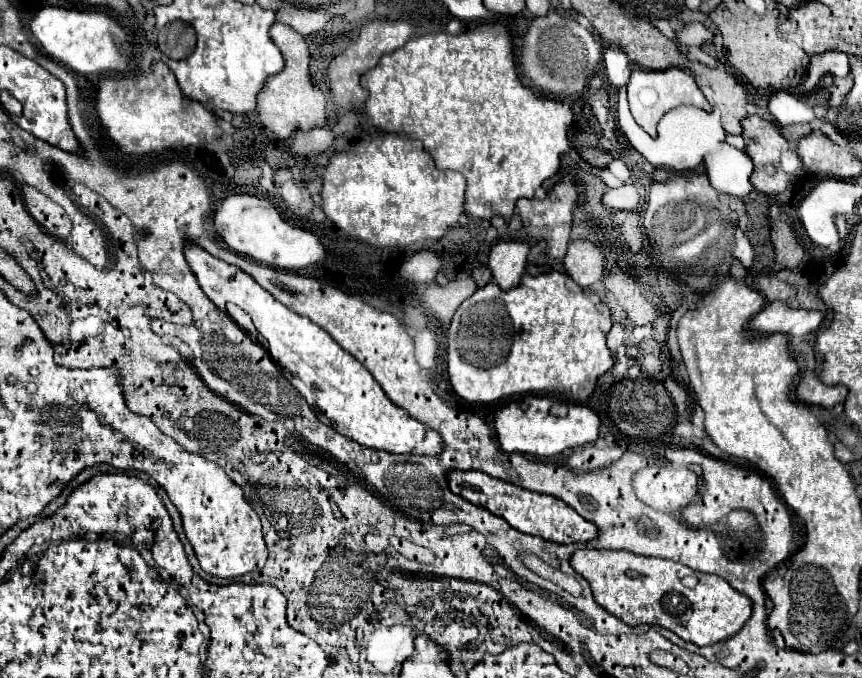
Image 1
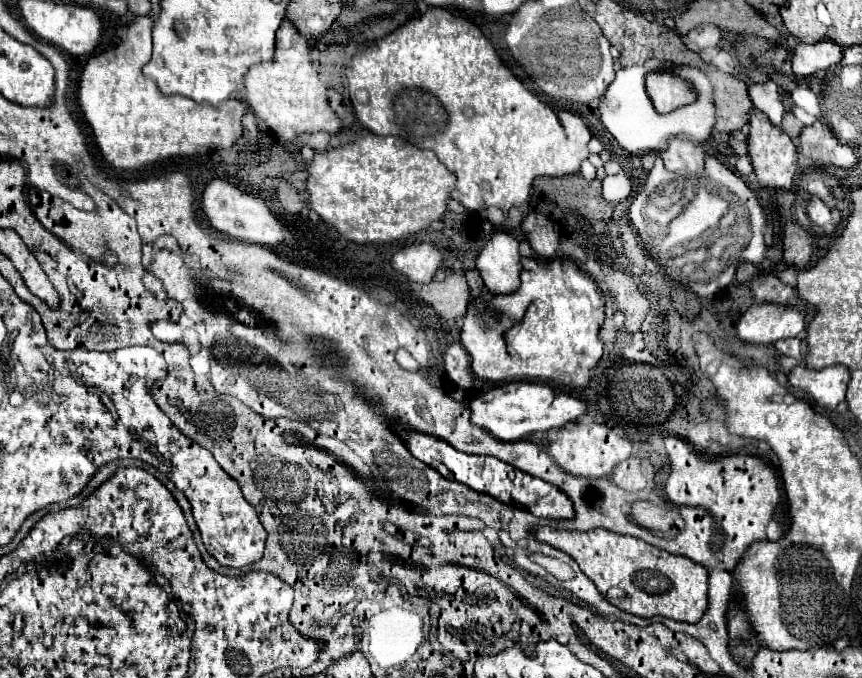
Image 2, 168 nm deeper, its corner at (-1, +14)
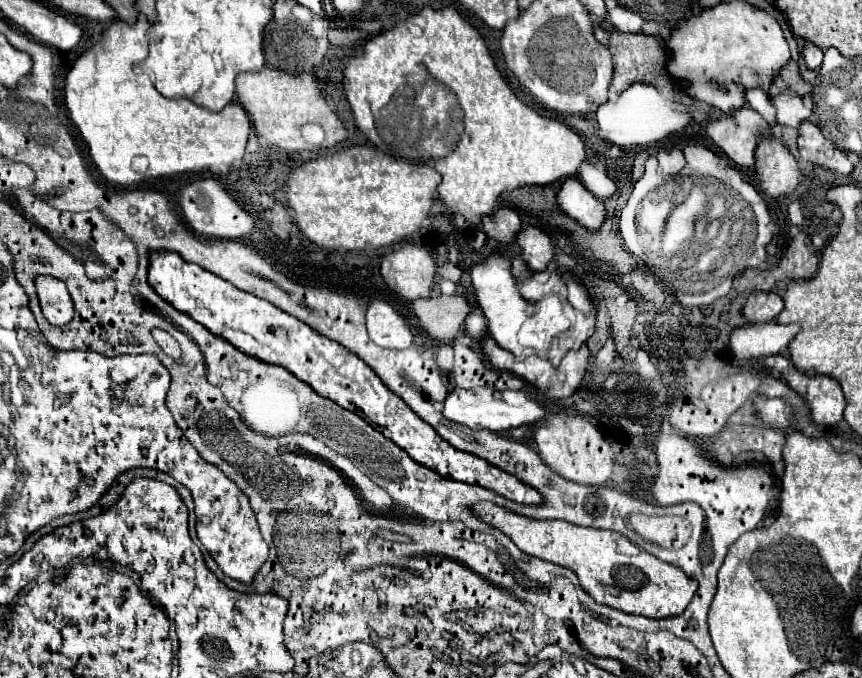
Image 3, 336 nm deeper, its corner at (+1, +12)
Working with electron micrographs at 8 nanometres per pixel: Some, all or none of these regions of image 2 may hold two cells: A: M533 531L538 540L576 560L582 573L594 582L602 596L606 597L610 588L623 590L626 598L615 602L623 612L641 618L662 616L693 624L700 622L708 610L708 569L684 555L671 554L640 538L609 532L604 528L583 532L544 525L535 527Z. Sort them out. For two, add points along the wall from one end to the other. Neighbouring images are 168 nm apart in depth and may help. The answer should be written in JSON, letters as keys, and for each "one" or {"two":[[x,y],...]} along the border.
{"A":"one"}

